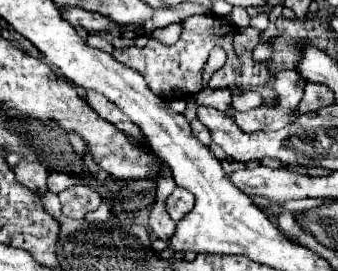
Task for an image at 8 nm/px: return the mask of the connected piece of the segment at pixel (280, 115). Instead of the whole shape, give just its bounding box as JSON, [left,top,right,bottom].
[224,70,306,132]

